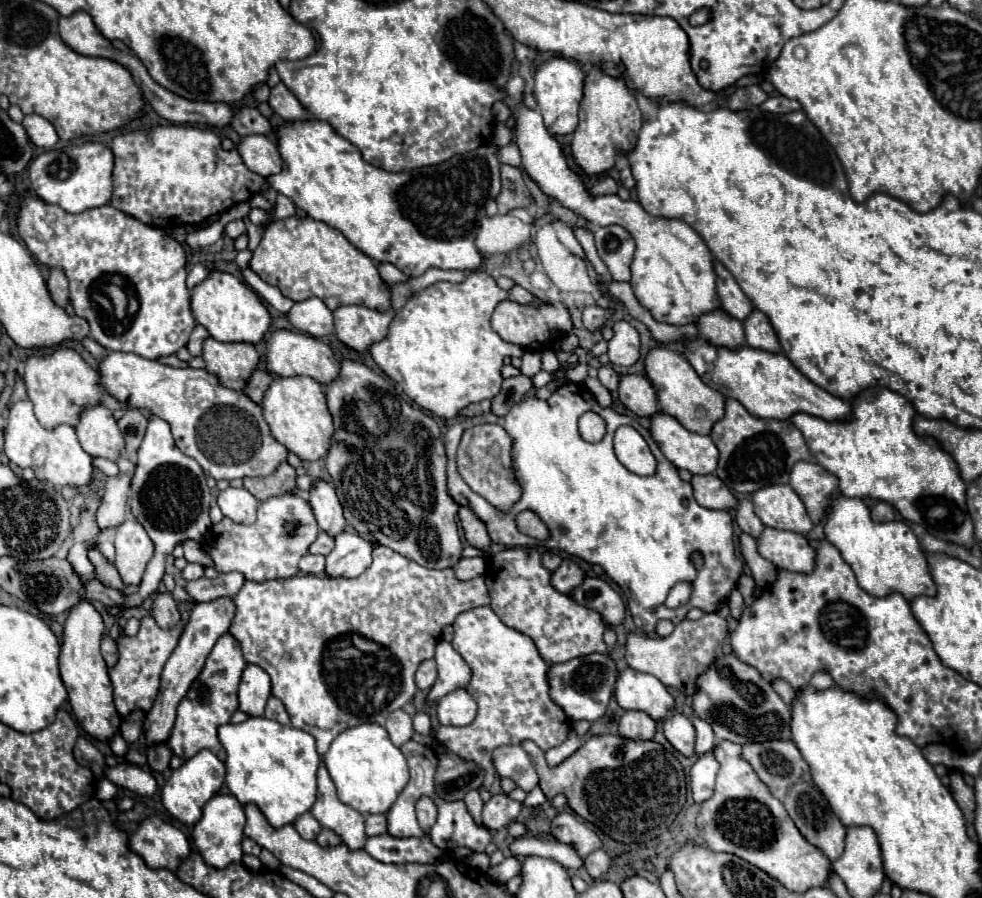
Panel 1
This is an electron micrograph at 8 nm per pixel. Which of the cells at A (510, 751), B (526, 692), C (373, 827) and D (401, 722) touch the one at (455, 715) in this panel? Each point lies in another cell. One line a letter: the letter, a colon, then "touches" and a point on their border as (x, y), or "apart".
A: apart
B: touches (475, 715)
C: apart
D: apart

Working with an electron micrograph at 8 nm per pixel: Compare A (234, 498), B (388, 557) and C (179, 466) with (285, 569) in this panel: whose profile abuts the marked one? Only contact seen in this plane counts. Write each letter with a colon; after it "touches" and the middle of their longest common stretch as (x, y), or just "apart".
A: touches (242, 522)
B: touches (271, 579)
C: touches (207, 532)

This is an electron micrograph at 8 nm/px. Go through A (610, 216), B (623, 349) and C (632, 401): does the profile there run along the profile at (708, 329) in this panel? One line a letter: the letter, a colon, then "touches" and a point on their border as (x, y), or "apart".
A: touches (706, 312)
B: apart
C: apart

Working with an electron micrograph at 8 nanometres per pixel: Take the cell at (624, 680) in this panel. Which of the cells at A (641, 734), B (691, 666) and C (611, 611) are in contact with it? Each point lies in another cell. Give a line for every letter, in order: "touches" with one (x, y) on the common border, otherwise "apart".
A: touches (641, 710)
B: touches (649, 674)
C: apart

